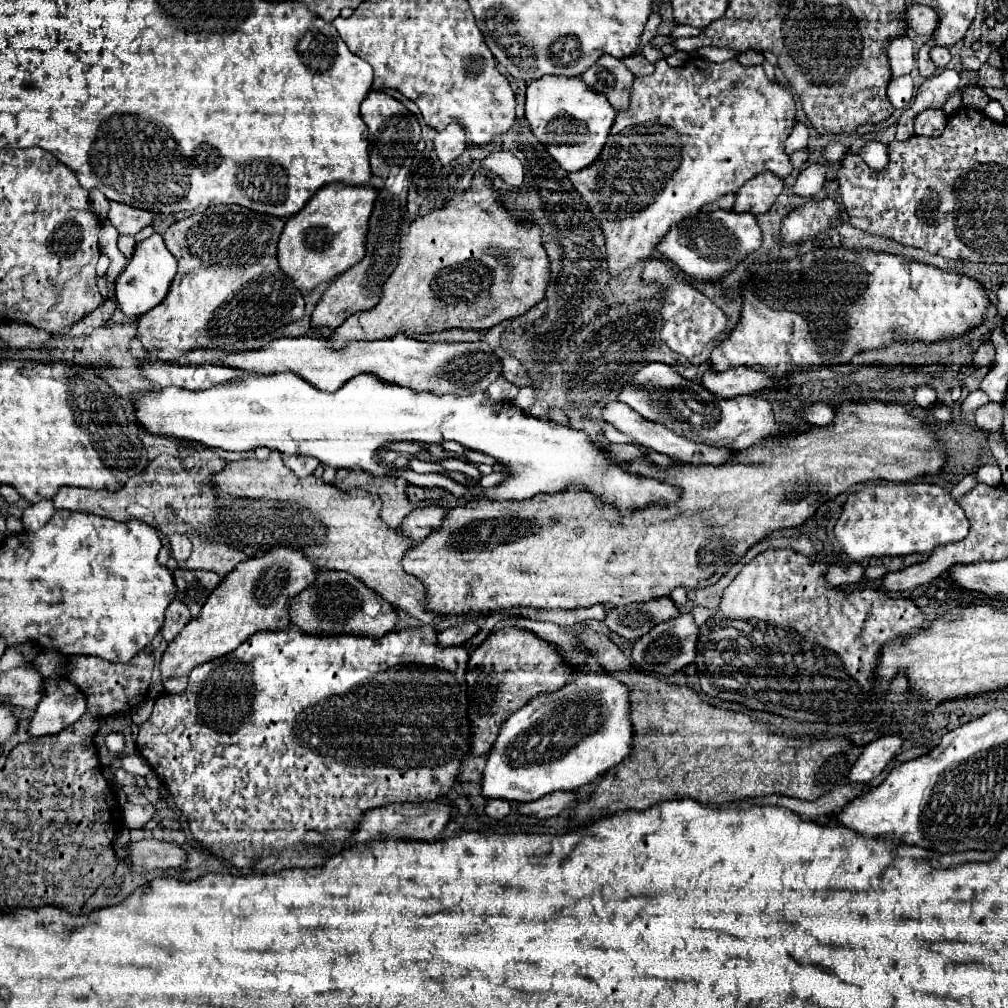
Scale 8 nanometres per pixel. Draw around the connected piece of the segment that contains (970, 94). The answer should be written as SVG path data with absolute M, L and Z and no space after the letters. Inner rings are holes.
M972 85L972 87L966 87L964 91L962 91L962 101L964 101L964 105L966 107L974 107L976 111L984 111L984 107L992 101L986 93L982 93L976 85Z

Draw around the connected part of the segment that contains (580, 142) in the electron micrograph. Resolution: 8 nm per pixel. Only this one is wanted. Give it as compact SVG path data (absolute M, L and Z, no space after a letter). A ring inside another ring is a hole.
M544 75L526 89L526 119L532 133L568 173L592 165L606 145L616 111L602 93L592 91L580 77Z

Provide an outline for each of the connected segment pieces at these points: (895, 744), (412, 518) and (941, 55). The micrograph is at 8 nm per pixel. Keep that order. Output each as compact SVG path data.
M894 735L870 741L862 749L856 763L852 765L848 781L850 783L868 783L870 779L878 777L884 771L884 767L892 761L892 757L900 751L900 747L902 747L902 739L894 737Z
M430 505L430 507L424 507L424 509L416 509L416 511L412 511L412 513L404 519L400 531L408 533L408 537L412 537L414 541L420 543L420 541L424 541L432 531L436 531L436 529L442 527L442 521L444 521L446 513L448 513L448 511L446 511L444 507L436 507L436 505Z
M932 47L930 49L930 59L934 61L936 67L946 67L948 61L950 61L950 53L944 47Z

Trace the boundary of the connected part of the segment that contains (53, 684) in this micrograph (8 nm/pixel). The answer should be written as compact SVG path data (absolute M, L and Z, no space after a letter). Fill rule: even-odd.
M46 679L44 695L30 719L28 733L44 737L60 733L64 727L76 723L86 713L86 697L62 679Z

